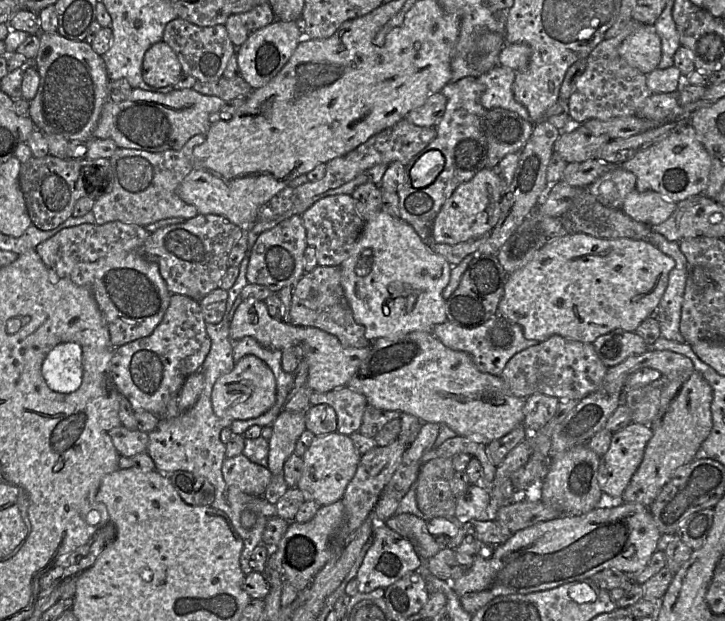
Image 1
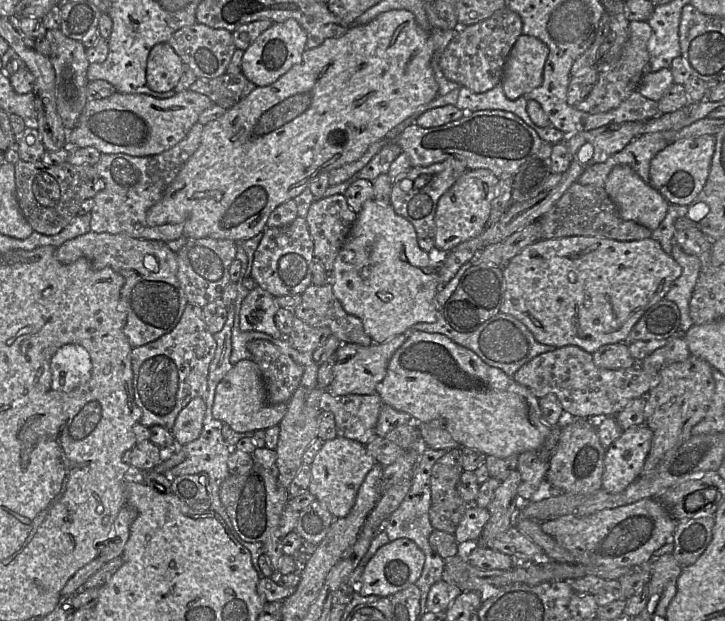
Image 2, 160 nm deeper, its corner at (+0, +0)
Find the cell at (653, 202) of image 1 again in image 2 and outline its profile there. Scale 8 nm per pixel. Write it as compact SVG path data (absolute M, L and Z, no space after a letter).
M628 165L615 166L609 173L604 188L623 219L637 222L651 231L658 228L668 212L669 202Z

